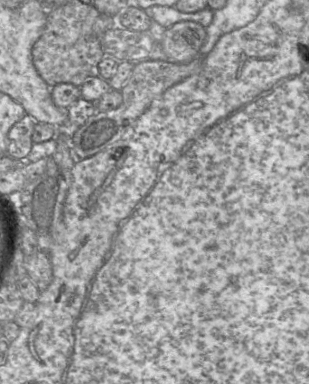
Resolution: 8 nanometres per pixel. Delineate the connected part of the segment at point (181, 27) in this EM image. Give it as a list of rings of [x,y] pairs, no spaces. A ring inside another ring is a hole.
[[[180,21],[167,28],[160,47],[169,63],[189,63],[199,56],[206,39],[205,28],[197,22]]]

